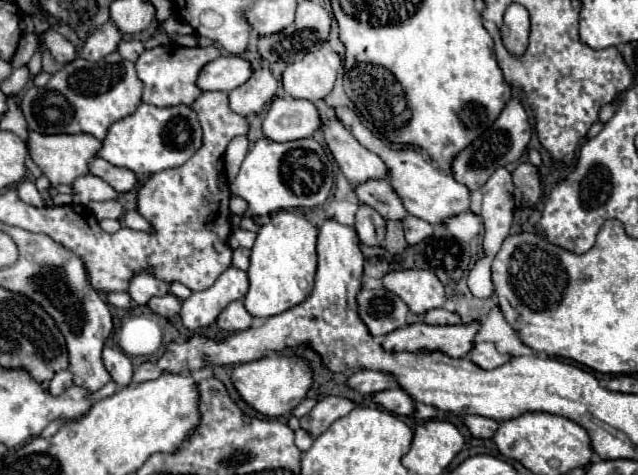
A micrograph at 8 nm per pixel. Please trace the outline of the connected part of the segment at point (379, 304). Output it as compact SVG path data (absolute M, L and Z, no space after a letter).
M362 289L358 293L358 313L374 337L384 337L406 325L408 305L388 289Z

